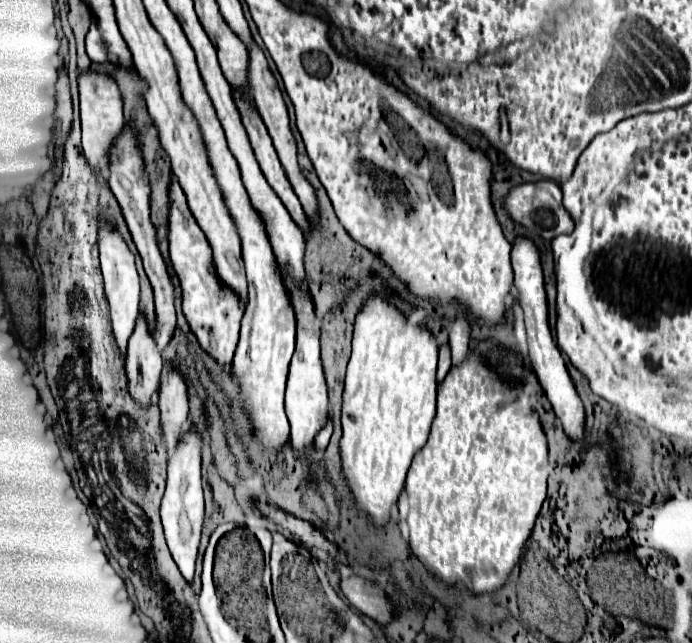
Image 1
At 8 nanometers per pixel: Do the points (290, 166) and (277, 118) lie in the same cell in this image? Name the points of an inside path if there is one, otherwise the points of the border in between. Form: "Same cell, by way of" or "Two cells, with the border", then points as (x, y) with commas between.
Same cell, by way of (282, 142)

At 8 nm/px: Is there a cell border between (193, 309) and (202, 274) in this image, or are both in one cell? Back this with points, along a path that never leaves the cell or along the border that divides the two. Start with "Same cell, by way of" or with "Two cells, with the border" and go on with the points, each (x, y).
Same cell, by way of (211, 291)

